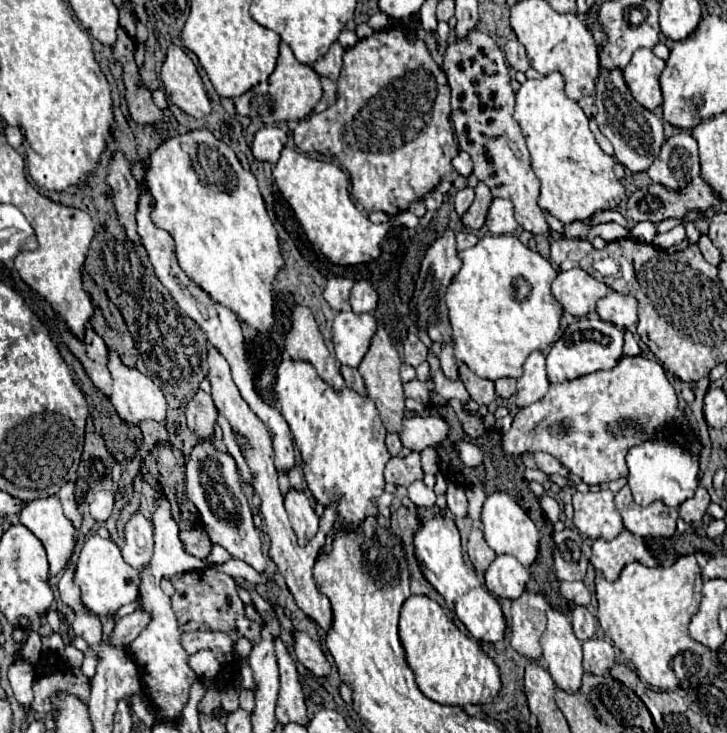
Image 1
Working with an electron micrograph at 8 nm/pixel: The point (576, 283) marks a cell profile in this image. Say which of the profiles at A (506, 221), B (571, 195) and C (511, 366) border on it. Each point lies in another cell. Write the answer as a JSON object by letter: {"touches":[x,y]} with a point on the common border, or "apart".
{"A":"apart","B":"apart","C":{"touches":[554,296]}}

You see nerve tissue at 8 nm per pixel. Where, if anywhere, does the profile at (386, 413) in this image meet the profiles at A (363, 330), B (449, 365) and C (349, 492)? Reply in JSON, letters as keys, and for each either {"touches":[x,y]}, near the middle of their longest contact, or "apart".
{"A":{"touches":[368,346]},"B":"apart","C":{"touches":[378,412]}}

